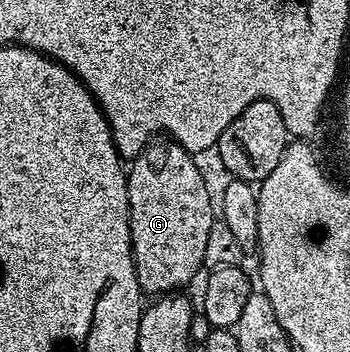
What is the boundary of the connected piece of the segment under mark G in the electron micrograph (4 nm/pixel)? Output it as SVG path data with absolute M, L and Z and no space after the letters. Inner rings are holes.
M149 141L143 152L131 159L126 174L132 259L141 291L149 290L152 296L183 291L196 273L205 269L206 242L214 221L214 194L208 191L199 161L176 142L163 141Z

